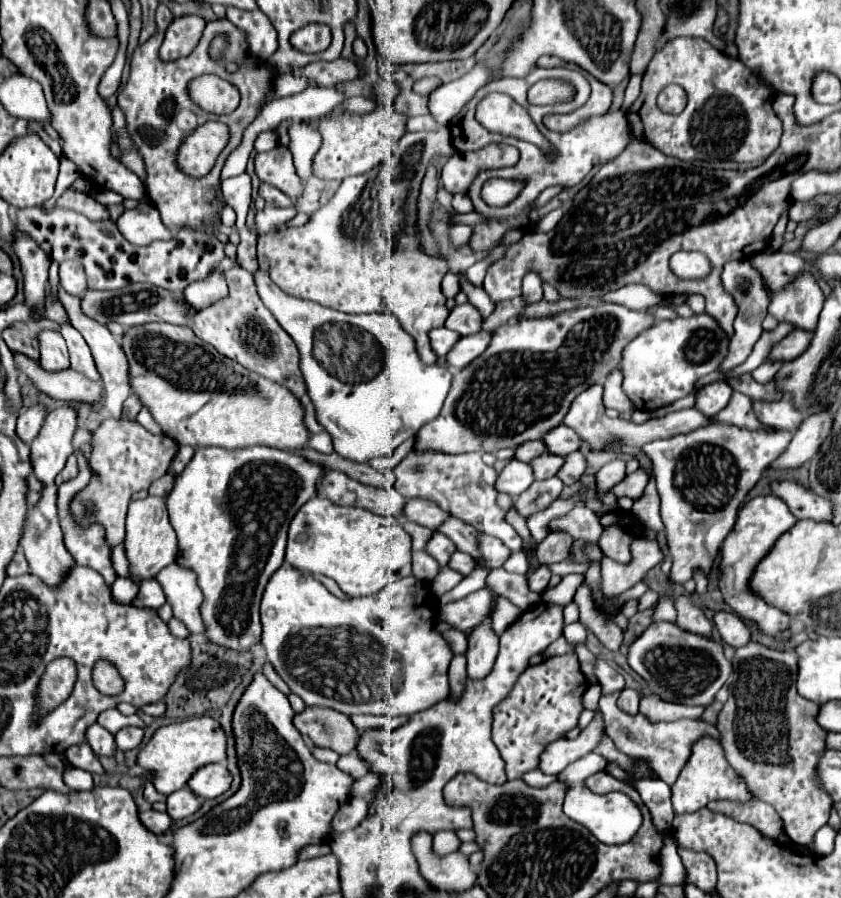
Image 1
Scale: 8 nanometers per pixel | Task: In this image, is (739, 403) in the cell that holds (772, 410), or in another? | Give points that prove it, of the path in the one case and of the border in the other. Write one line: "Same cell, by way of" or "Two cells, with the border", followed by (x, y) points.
Two cells, with the border (752, 399), (753, 412), (758, 421), (768, 425), (768, 427), (773, 427), (773, 430)

